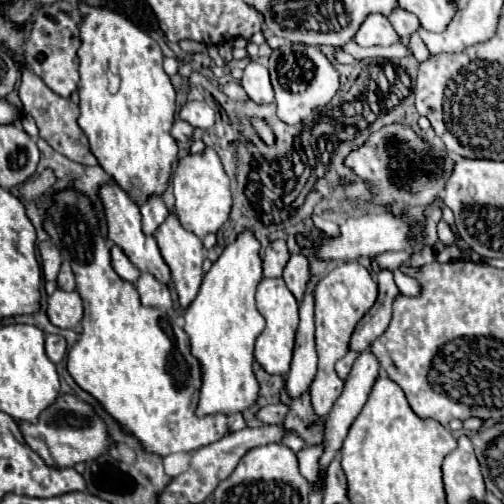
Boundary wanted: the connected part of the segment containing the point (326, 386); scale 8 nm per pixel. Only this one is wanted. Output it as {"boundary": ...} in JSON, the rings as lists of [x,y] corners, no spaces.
{"boundary":[[[348,262],[342,264],[316,284],[314,290],[314,302],[316,302],[316,352],[318,352],[318,372],[316,378],[310,384],[310,396],[312,396],[312,406],[318,416],[328,416],[330,408],[338,400],[344,388],[344,380],[338,378],[334,364],[346,356],[350,336],[358,324],[358,320],[372,308],[372,304],[378,298],[378,284],[370,276],[370,272],[358,264],[358,262]]]}

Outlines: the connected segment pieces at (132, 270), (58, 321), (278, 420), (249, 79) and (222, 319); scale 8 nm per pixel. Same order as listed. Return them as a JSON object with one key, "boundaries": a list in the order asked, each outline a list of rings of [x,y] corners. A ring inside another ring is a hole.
{"boundaries":[[[[110,244],[108,248],[110,248],[110,254],[112,254],[112,266],[114,266],[116,274],[118,274],[120,278],[128,280],[128,282],[136,282],[138,276],[140,276],[138,268],[126,258],[126,254],[124,254],[116,244]]],[[[56,288],[56,292],[48,298],[48,316],[50,322],[58,328],[76,328],[76,324],[82,320],[84,304],[78,292],[62,292],[62,288]]],[[[276,404],[276,406],[264,406],[260,408],[258,412],[258,418],[264,422],[264,424],[282,424],[286,414],[288,414],[288,406],[286,404]]],[[[250,62],[244,68],[242,88],[258,104],[270,104],[270,102],[274,102],[274,90],[272,90],[272,84],[270,84],[268,68],[262,66],[262,64]]],[[[244,230],[236,242],[232,242],[222,256],[212,264],[210,272],[206,272],[204,282],[200,286],[198,296],[194,302],[188,306],[184,312],[184,332],[190,336],[190,348],[194,358],[200,362],[200,372],[202,372],[202,388],[200,388],[200,398],[198,398],[198,416],[208,416],[208,414],[238,414],[244,412],[252,406],[256,406],[258,396],[260,396],[260,384],[254,376],[254,342],[258,334],[264,330],[264,318],[254,306],[254,294],[256,286],[262,280],[262,260],[258,256],[260,244],[254,238],[252,230]]]]}

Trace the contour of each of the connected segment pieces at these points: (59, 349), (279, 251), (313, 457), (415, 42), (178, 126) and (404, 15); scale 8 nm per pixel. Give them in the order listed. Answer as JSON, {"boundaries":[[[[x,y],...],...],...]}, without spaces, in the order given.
{"boundaries":[[[[48,334],[46,336],[46,354],[48,358],[56,364],[64,358],[66,354],[66,340],[62,336],[54,336],[54,334]]],[[[274,240],[264,248],[264,276],[278,278],[282,276],[282,268],[286,266],[290,252],[282,240]]],[[[322,444],[310,446],[298,452],[298,462],[300,462],[300,472],[302,476],[310,482],[310,488],[318,488],[318,476],[322,476],[322,470],[318,468],[318,460],[322,456]]],[[[418,36],[410,38],[410,50],[412,50],[412,54],[416,56],[418,62],[424,62],[430,56],[430,52],[424,48],[424,44],[418,40]]],[[[176,120],[174,126],[172,126],[172,136],[178,142],[188,142],[194,136],[194,128],[188,122],[184,122],[184,120]]],[[[394,8],[394,12],[390,12],[388,20],[394,26],[394,30],[398,32],[398,36],[410,36],[420,28],[418,18],[404,8]]]]}

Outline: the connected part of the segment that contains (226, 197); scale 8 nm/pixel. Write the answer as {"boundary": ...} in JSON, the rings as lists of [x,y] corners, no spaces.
{"boundary":[[[206,148],[202,154],[188,154],[182,158],[174,172],[172,186],[176,196],[176,216],[186,230],[194,232],[198,238],[204,238],[210,232],[218,232],[226,224],[232,206],[230,180],[222,168],[218,154],[212,148]]]}

